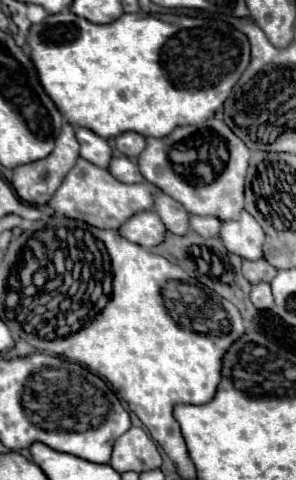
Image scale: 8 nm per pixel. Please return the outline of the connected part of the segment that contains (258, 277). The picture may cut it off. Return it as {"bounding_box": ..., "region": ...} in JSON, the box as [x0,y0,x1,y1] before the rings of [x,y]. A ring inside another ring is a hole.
{"bounding_box":[243,259,277,283],"region":[[[243,259],[243,277],[249,283],[259,283],[259,281],[271,281],[271,277],[275,277],[277,269],[273,265],[269,265],[265,259],[257,259],[257,261],[249,261]]]}

